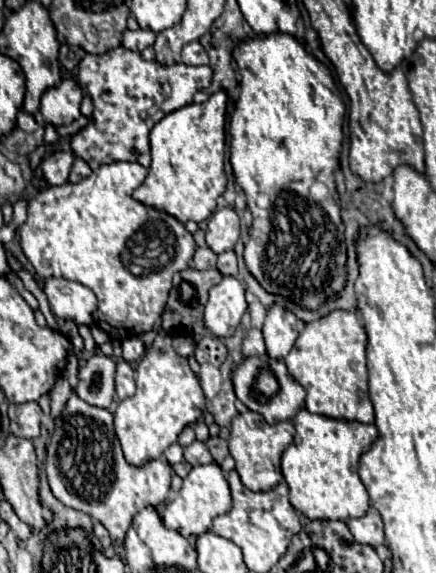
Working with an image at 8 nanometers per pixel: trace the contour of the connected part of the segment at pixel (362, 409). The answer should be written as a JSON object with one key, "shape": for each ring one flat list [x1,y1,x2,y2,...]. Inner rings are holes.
{"shape":[[332,310,320,320,308,322,284,362,292,378,304,386,306,408,310,412,340,420,374,422,368,398,366,332,352,310]]}

